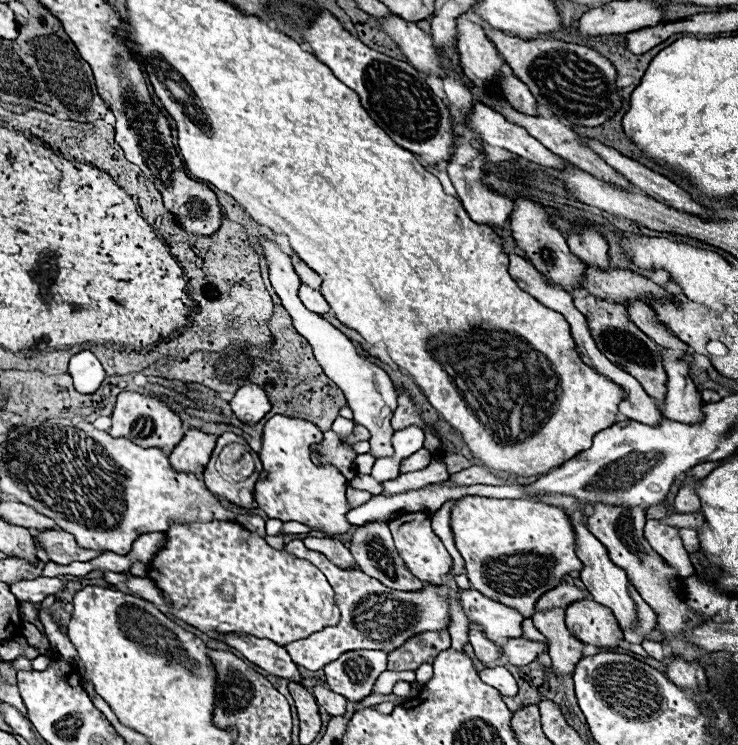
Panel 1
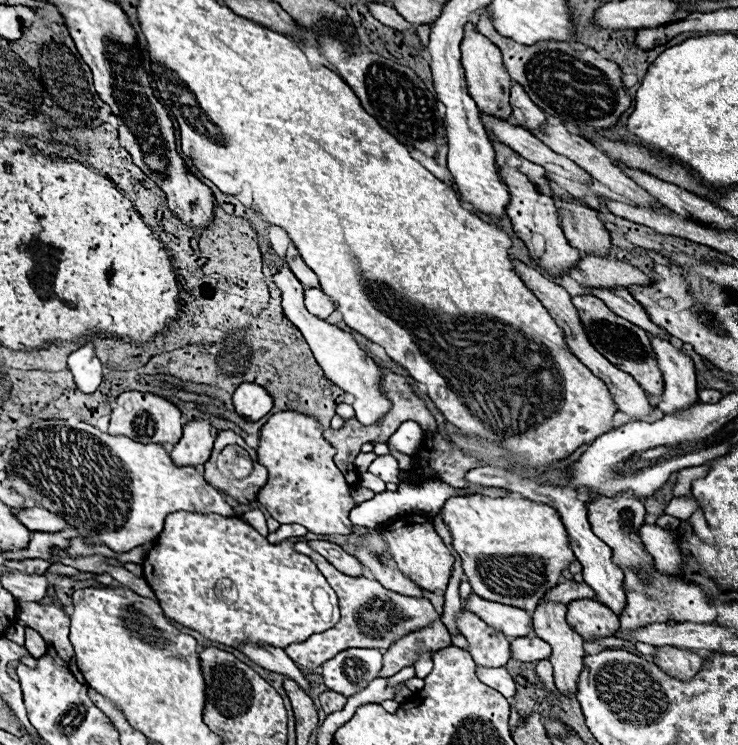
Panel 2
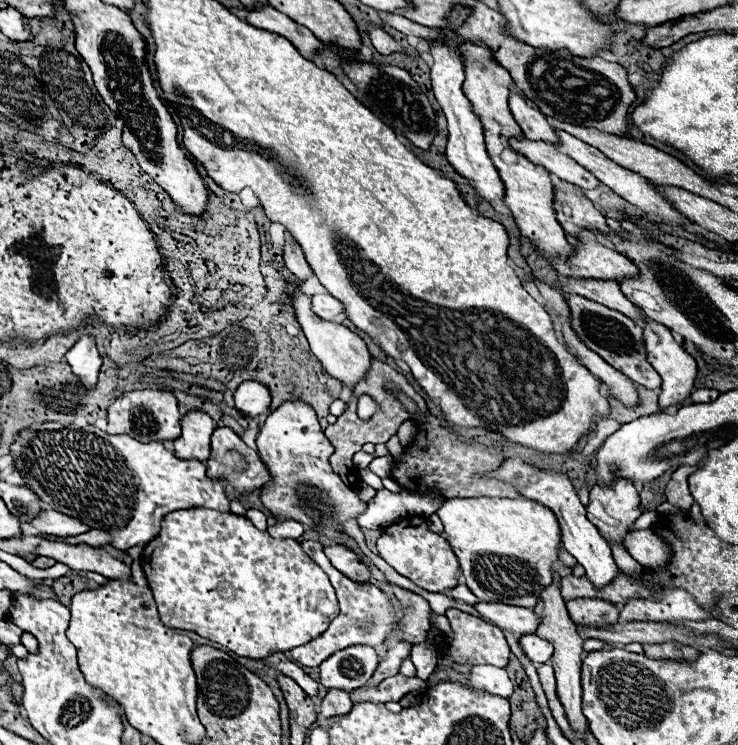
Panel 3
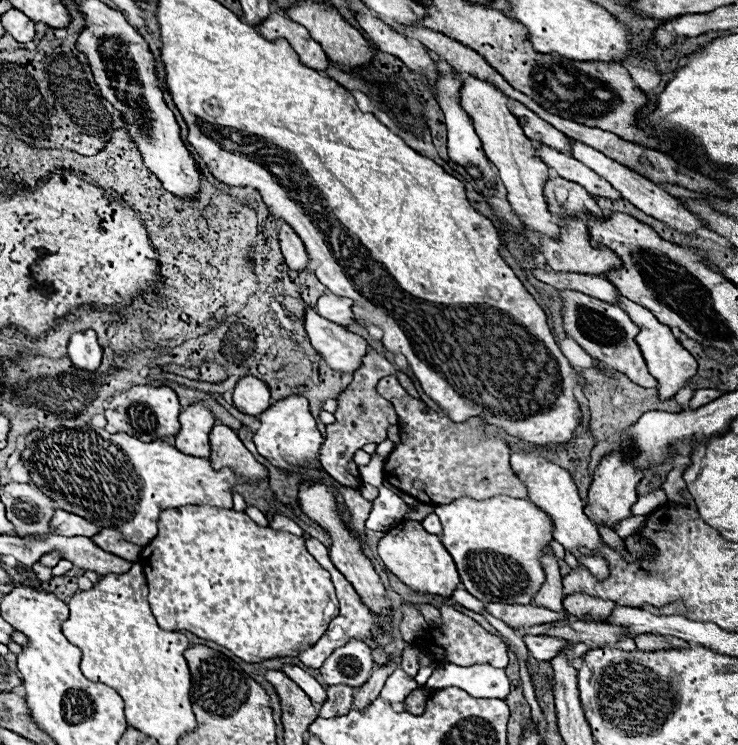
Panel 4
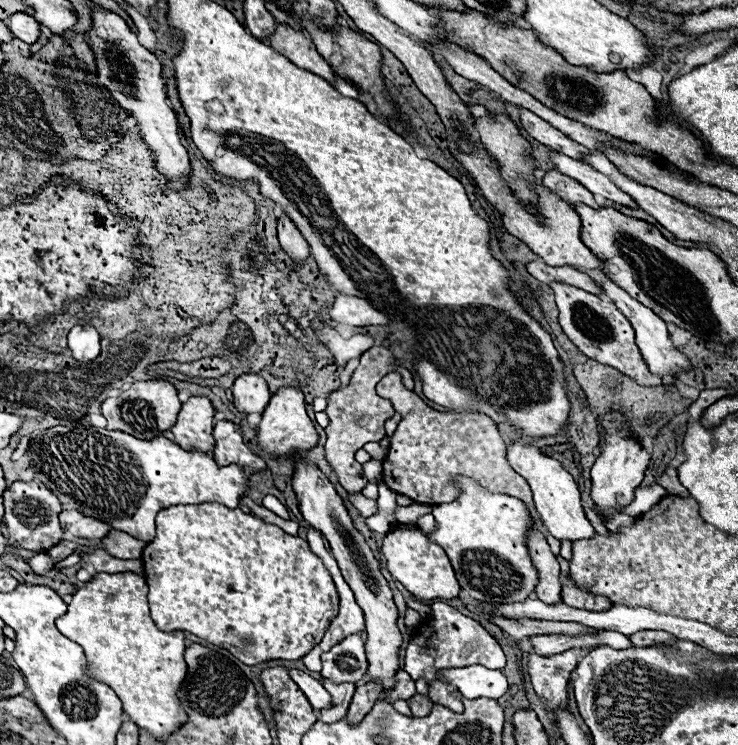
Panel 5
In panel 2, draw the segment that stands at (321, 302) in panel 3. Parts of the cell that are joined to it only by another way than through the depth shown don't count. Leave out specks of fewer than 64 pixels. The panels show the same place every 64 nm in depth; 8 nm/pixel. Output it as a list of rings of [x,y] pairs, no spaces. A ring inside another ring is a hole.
[[[308,288],[308,290],[304,290],[304,304],[306,304],[306,308],[314,316],[324,318],[324,320],[334,312],[332,302],[324,296],[324,292],[320,288]]]

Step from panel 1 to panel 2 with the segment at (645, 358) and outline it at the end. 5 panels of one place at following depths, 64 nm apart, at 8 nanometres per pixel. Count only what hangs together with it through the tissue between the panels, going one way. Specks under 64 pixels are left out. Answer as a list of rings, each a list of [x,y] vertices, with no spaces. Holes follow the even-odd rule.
[[[574,296],[572,302],[580,314],[584,330],[590,336],[590,342],[594,344],[594,348],[598,348],[598,352],[602,352],[602,356],[606,356],[612,364],[616,364],[624,372],[632,374],[634,380],[638,380],[638,384],[646,390],[646,394],[660,396],[664,392],[664,378],[662,378],[662,372],[654,358],[650,336],[642,328],[620,318],[596,296]]]

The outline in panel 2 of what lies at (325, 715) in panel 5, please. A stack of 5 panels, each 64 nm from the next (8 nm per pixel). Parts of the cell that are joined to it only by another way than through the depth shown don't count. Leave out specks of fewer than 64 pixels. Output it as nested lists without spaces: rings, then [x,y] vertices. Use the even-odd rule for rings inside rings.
[[[326,690],[320,694],[320,706],[326,714],[332,714],[332,712],[338,712],[346,706],[346,698],[338,692],[332,692],[332,690]]]

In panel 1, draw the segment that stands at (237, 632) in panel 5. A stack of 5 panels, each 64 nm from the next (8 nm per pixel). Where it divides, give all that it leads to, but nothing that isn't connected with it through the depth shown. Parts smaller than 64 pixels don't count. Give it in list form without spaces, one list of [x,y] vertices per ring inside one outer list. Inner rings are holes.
[[[212,520],[212,522],[192,522],[192,524],[170,524],[170,530],[166,532],[166,546],[148,564],[148,574],[150,574],[150,580],[154,580],[156,586],[164,592],[164,596],[172,602],[170,612],[176,618],[180,618],[180,620],[196,626],[198,630],[202,630],[210,638],[216,638],[214,632],[224,632],[224,634],[226,632],[246,632],[246,634],[252,634],[252,636],[258,636],[258,638],[268,638],[268,640],[272,640],[272,642],[276,642],[276,644],[282,646],[282,644],[288,644],[290,640],[298,640],[302,636],[308,636],[310,632],[318,632],[318,630],[322,630],[326,626],[334,626],[340,620],[340,612],[338,612],[338,608],[334,604],[334,590],[328,584],[326,576],[322,576],[322,572],[318,572],[318,568],[314,568],[306,560],[298,560],[298,558],[290,556],[286,550],[280,552],[280,550],[270,548],[264,542],[264,538],[248,532],[246,528],[242,528],[236,522],[218,522],[218,520]]]

